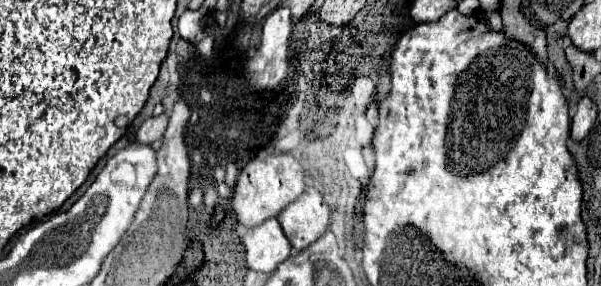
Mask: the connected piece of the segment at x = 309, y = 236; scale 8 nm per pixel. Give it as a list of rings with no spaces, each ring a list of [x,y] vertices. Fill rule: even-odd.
[[[307,188],[299,200],[289,204],[279,214],[279,222],[291,246],[295,250],[303,250],[331,228],[331,214],[333,210],[323,200],[321,192]]]

